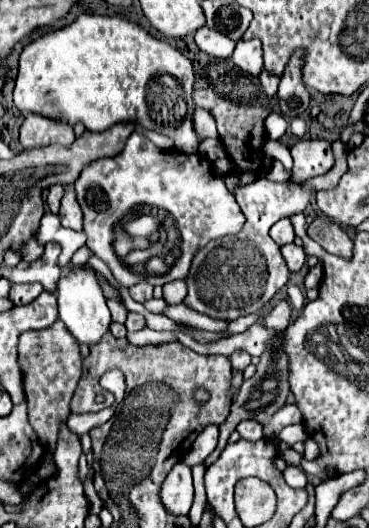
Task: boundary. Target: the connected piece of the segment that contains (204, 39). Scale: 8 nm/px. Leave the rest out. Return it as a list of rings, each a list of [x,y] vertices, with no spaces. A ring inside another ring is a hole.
[[[210,27],[198,29],[198,31],[194,33],[194,39],[196,39],[196,45],[198,45],[204,53],[208,53],[208,55],[212,55],[212,57],[218,57],[218,59],[230,57],[232,51],[234,51],[234,47],[236,47],[236,41],[232,41],[230,37],[218,33],[218,31],[210,29]]]

